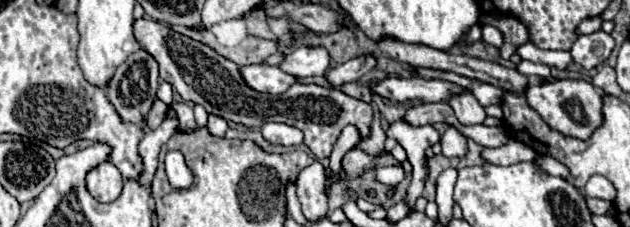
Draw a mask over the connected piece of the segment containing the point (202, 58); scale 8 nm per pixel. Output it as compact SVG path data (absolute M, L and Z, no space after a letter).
M138 18L134 20L134 36L140 46L158 62L160 78L170 82L178 94L186 102L202 104L210 114L222 116L224 120L232 120L250 128L262 126L264 122L282 122L296 126L304 132L304 144L312 150L312 154L322 160L330 156L332 144L336 142L338 134L346 124L354 124L360 128L362 136L368 136L370 122L372 122L372 106L346 96L336 88L322 88L316 84L294 84L284 94L262 94L246 88L238 66L216 54L206 44L194 42L182 34L174 34L172 30L164 28L160 22Z

